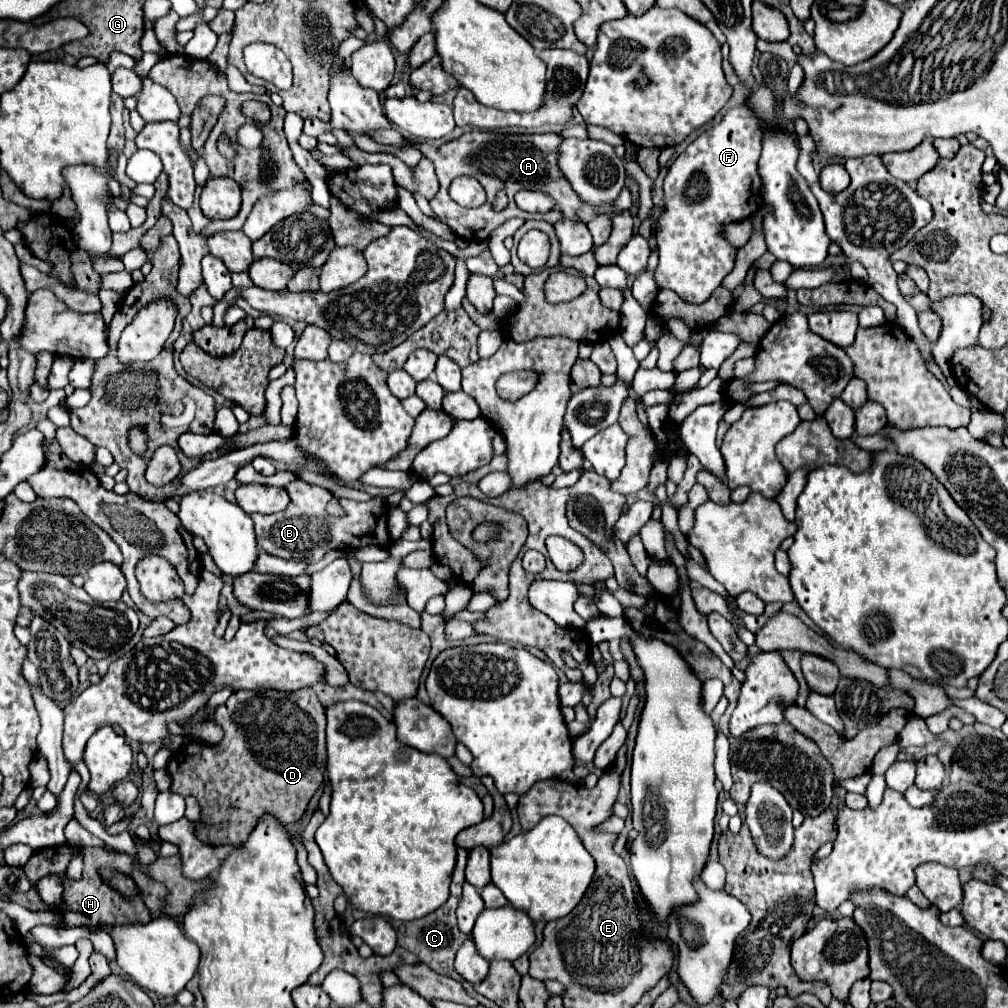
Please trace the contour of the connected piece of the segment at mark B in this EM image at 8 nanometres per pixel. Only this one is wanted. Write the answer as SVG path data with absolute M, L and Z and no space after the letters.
M295 480L293 484L289 484L289 496L291 496L291 502L283 512L269 514L269 516L263 516L263 514L251 516L255 522L259 548L273 556L279 556L285 560L299 556L301 560L309 560L309 564L315 564L325 556L325 552L335 548L345 548L345 546L361 548L369 542L383 548L391 544L391 538L387 534L387 508L383 498L373 498L369 502L353 502L353 500L341 498L339 502L345 510L345 516L335 518L325 510L333 494L321 486L311 486L307 482Z

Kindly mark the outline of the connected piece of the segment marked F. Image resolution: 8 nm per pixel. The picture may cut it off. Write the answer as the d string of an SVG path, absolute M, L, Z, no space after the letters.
M731 108L723 120L701 136L697 136L683 154L679 154L665 176L665 212L657 220L657 242L659 242L659 266L653 272L653 280L659 288L669 288L679 294L681 300L689 304L703 304L709 300L713 290L731 272L735 262L735 248L723 238L721 224L737 222L759 210L761 182L757 174L757 160L761 156L761 130L759 122L749 112L749 108Z

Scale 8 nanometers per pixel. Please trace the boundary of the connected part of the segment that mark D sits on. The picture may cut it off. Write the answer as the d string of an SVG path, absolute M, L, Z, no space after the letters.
M301 688L297 692L277 692L265 690L255 694L253 690L237 690L221 704L213 720L223 728L225 736L219 744L207 746L191 742L191 750L183 752L183 758L169 760L169 774L173 778L171 790L181 796L195 796L201 806L201 818L195 822L195 832L205 844L241 844L249 836L253 824L259 816L271 812L283 824L297 822L311 796L323 782L323 770L327 762L325 752L325 708L321 706L317 694L311 688Z

